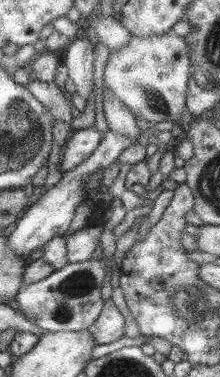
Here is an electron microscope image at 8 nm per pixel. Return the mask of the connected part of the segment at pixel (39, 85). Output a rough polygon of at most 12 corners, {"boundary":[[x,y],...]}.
{"boundary":[[35,79],[30,92],[54,113],[73,123],[72,103],[59,85]]}

